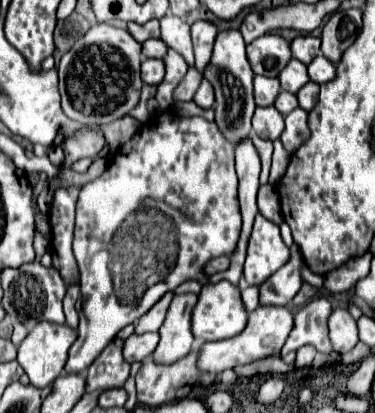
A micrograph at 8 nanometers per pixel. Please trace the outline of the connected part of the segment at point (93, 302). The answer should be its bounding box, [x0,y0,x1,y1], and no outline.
[64,108,242,372]

